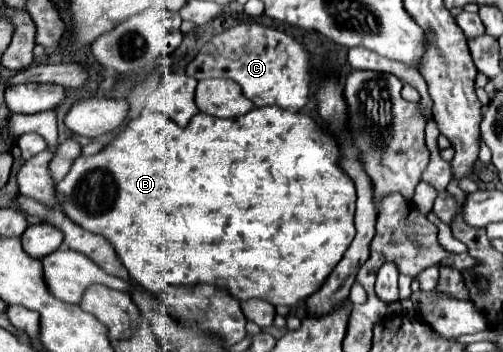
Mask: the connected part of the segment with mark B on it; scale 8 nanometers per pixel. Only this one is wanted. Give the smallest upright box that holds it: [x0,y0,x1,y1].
[57,107,355,307]

